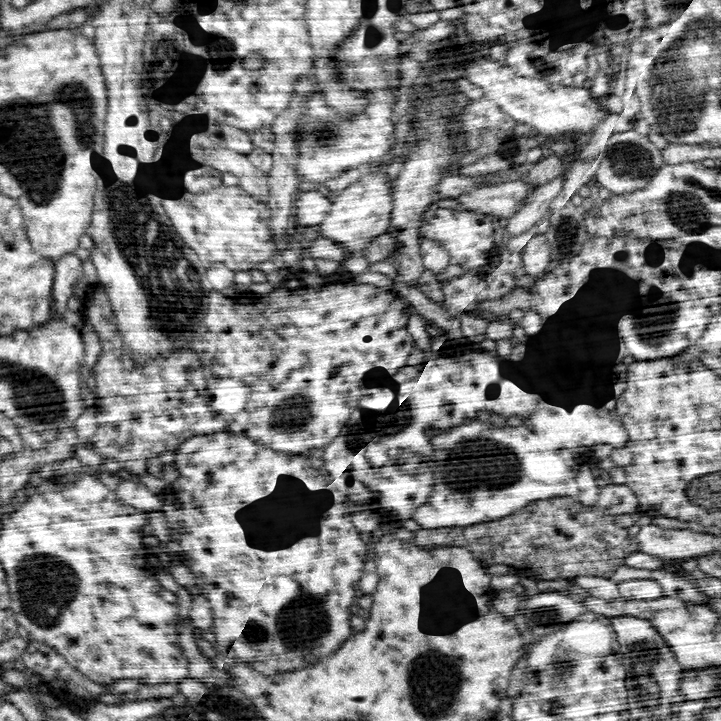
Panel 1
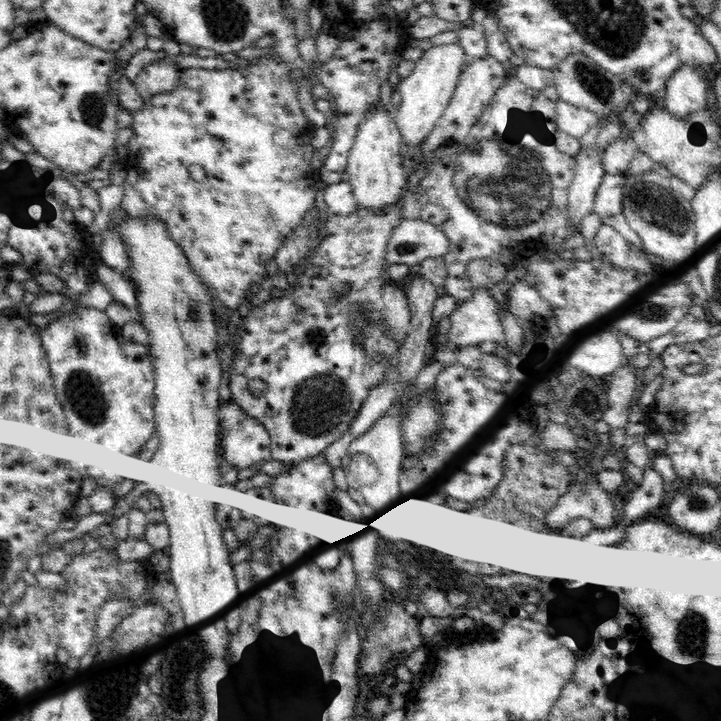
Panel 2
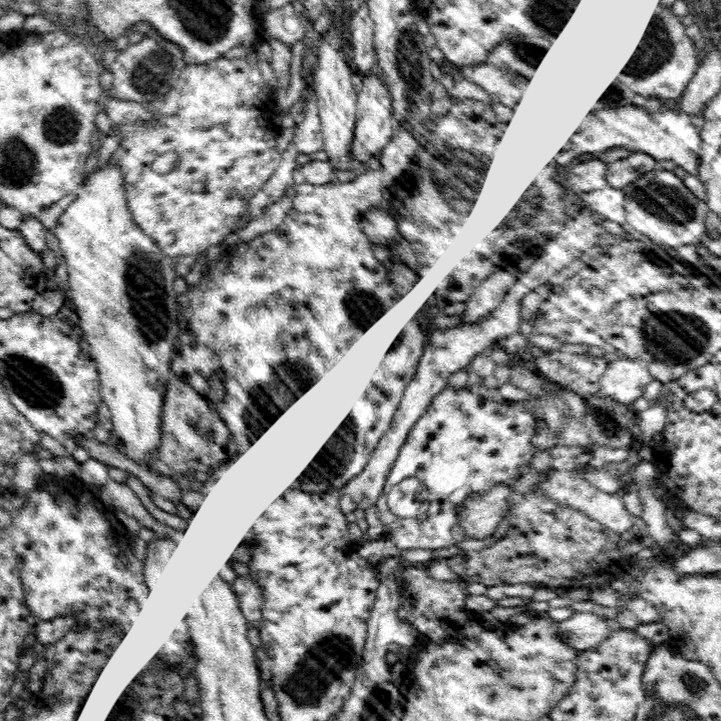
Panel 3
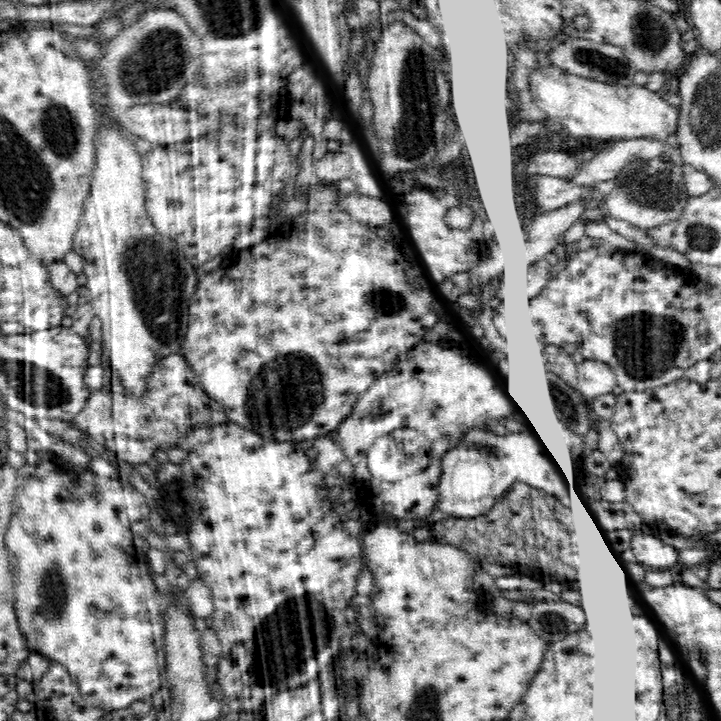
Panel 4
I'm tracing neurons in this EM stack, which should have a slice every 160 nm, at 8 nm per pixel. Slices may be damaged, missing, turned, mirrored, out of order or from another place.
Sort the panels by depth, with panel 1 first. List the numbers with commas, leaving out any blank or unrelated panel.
1, 4, 3, 2

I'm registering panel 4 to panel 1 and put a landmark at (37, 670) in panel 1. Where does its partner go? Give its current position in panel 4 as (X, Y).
(41, 703)

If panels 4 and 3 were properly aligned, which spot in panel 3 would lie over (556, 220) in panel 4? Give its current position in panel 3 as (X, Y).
(562, 227)

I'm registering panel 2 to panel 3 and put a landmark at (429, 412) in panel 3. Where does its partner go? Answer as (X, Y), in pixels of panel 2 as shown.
(433, 390)

